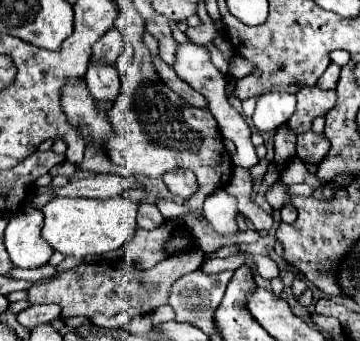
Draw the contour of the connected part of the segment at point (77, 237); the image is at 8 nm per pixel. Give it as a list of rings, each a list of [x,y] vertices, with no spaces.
[[[55,197],[43,209],[45,225],[43,225],[43,239],[59,253],[67,257],[91,257],[115,251],[129,243],[129,239],[137,231],[137,203],[113,197],[113,199],[69,199],[69,197]]]

